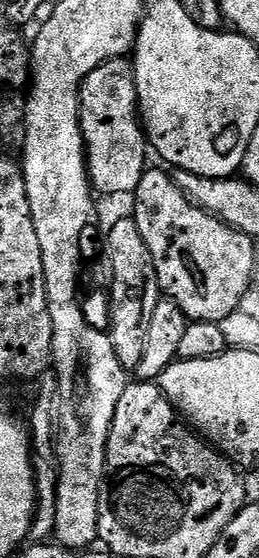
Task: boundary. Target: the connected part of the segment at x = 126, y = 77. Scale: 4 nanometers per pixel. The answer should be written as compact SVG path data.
M128 57L113 58L87 75L81 86L80 126L86 146L86 169L89 171L90 185L94 191L105 196L132 195L147 169L145 160L149 148L139 117L133 63Z

